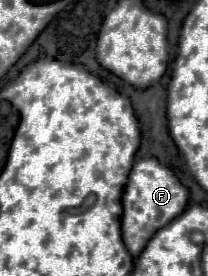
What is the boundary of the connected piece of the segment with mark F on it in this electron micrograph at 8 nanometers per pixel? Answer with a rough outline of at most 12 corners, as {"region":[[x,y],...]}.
{"region":[[140,159],[122,197],[122,239],[138,257],[188,203],[158,159]]}

